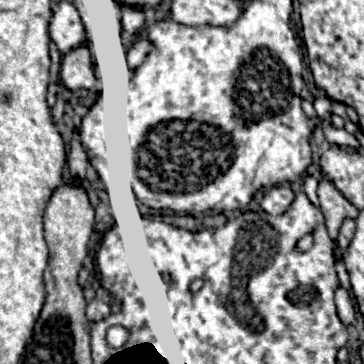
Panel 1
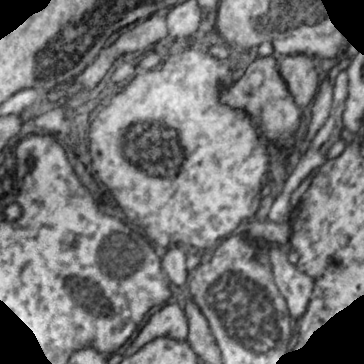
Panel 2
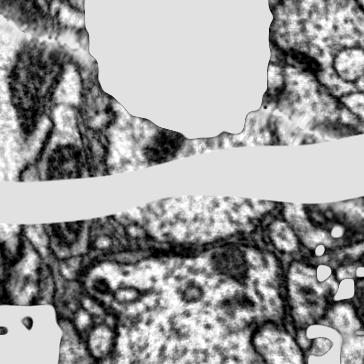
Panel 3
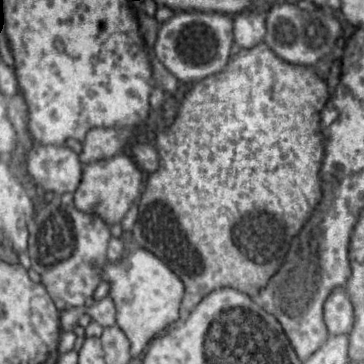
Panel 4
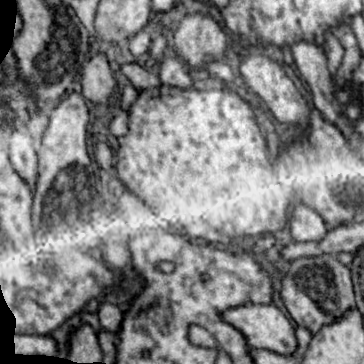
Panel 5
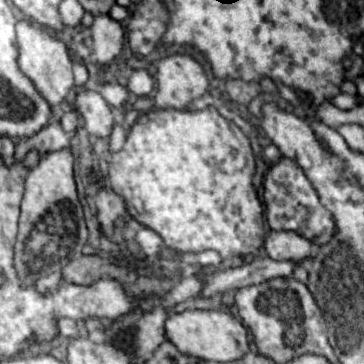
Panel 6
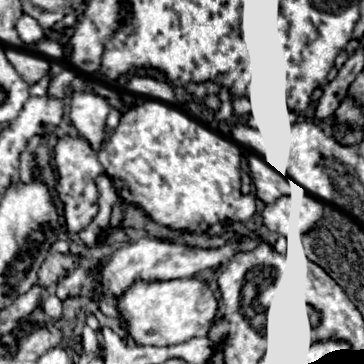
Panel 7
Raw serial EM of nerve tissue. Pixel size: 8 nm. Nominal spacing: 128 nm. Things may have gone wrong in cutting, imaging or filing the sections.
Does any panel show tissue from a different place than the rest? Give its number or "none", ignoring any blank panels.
4

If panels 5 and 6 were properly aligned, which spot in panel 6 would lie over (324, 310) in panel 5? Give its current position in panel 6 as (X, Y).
(295, 331)

